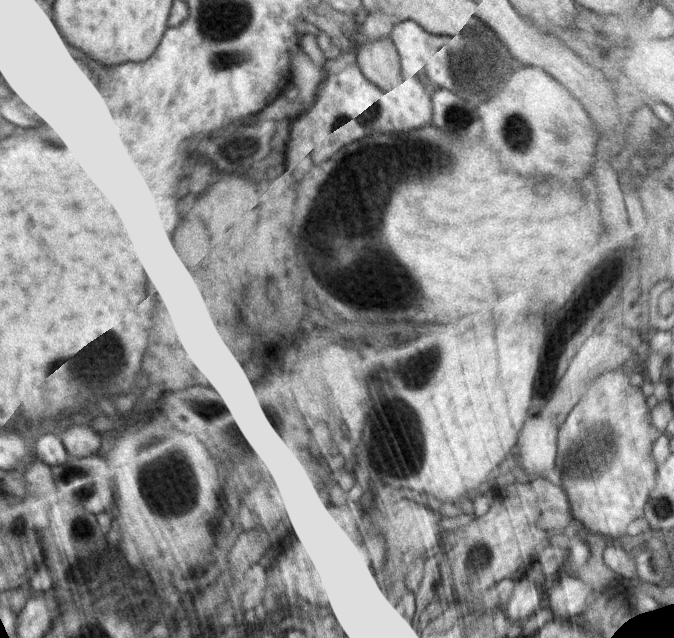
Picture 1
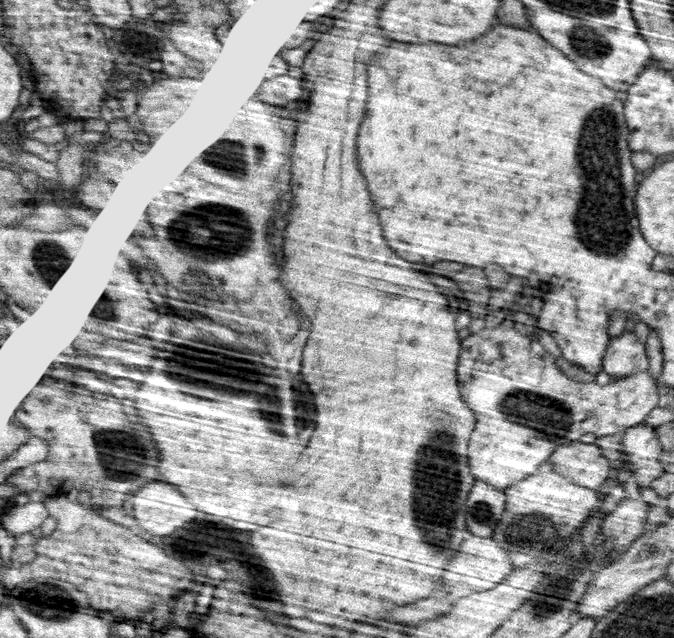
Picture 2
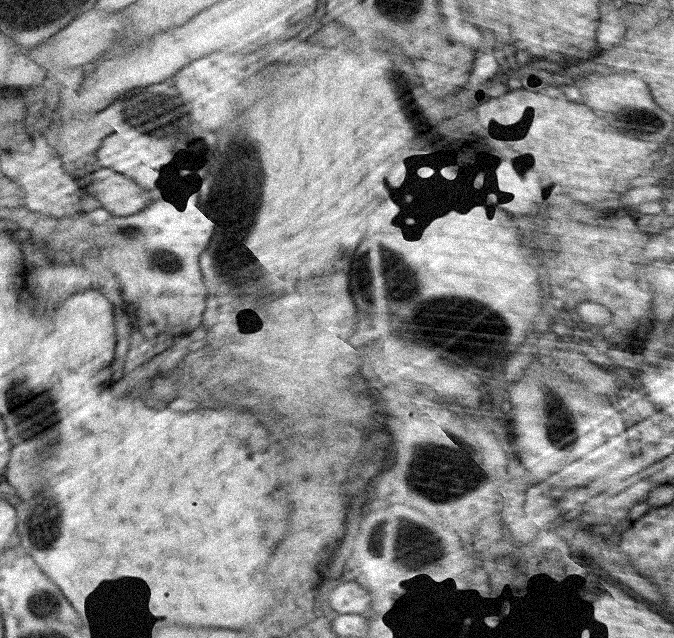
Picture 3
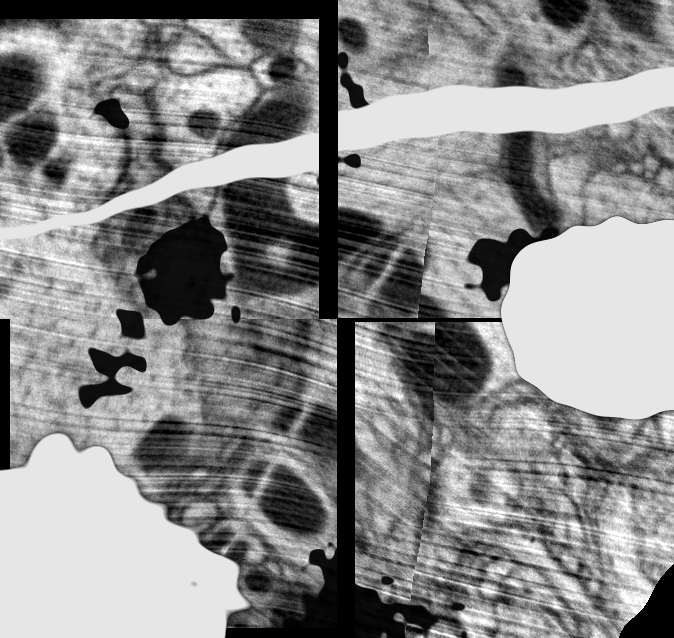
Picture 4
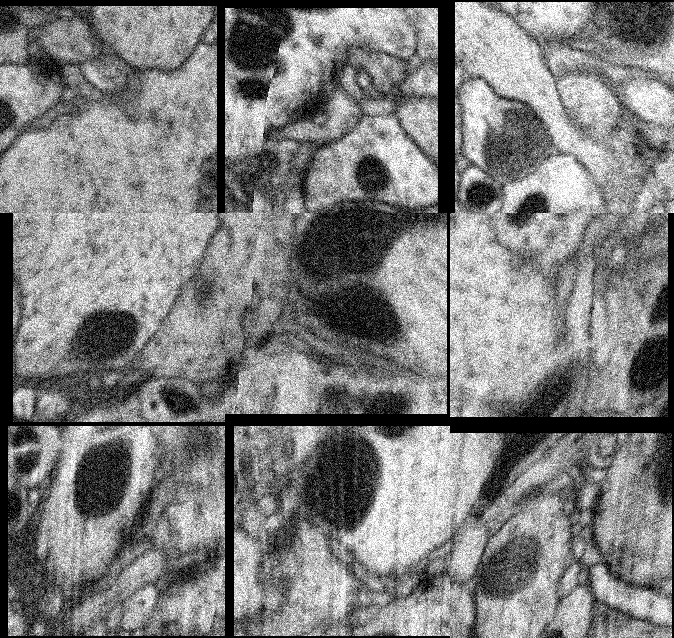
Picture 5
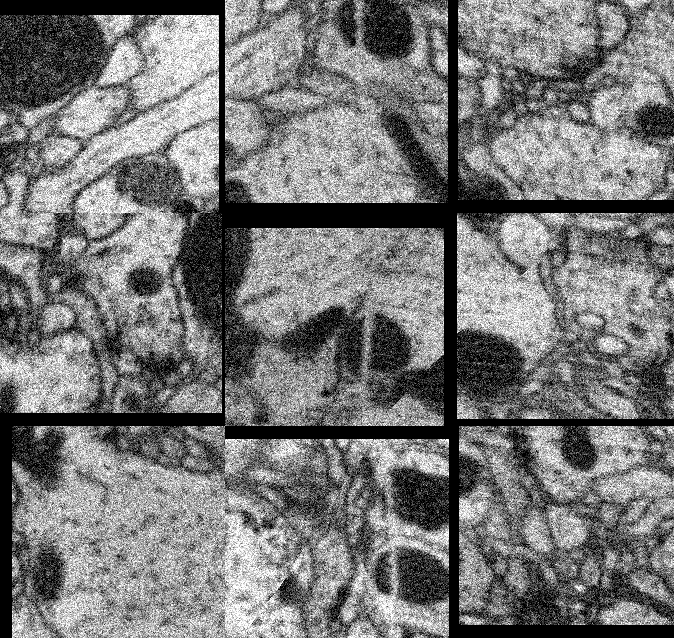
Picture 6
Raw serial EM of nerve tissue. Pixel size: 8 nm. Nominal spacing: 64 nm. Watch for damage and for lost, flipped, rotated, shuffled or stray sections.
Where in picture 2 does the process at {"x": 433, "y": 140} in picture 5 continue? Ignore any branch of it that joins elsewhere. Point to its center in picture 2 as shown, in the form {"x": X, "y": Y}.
{"x": 582, "y": 462}

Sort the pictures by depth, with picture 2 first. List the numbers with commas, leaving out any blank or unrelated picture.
2, 3, 6, 4, 1, 5

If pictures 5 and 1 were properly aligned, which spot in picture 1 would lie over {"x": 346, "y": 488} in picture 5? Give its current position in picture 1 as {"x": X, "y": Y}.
{"x": 401, "y": 446}

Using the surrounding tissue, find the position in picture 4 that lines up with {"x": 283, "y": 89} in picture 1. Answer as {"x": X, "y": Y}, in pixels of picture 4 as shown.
{"x": 128, "y": 143}

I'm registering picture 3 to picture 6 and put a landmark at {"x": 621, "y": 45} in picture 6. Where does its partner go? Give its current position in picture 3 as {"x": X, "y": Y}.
{"x": 621, "y": 40}

